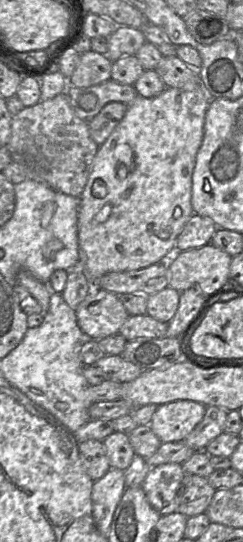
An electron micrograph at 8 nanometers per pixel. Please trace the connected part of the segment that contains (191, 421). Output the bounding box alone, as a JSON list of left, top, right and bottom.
[150,400,206,443]

